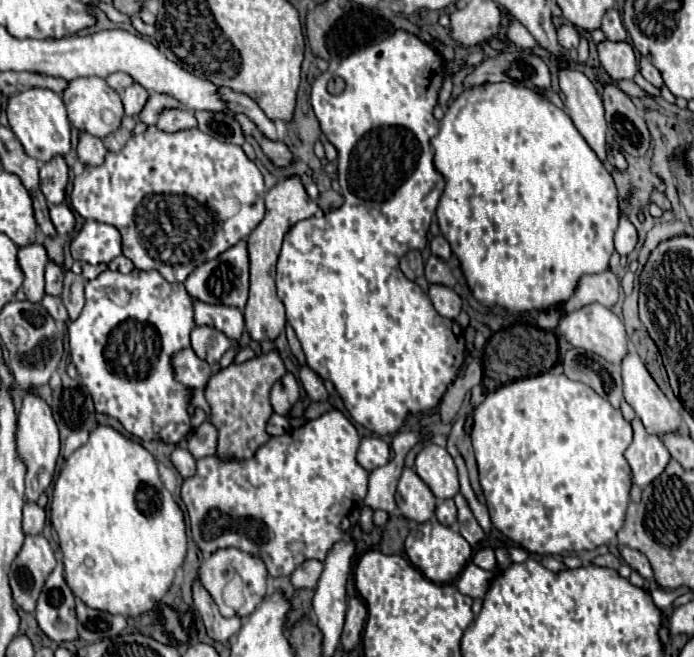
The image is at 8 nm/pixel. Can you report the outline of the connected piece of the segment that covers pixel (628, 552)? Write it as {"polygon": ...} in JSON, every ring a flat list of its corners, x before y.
{"polygon":[[619,546,619,550,621,550,623,560,625,560,633,570,637,570,645,580,653,580,653,570,651,570,651,564,649,564,649,560,647,560,645,554,641,554,641,552,637,552,637,550,631,550,631,548,623,548,623,546]]}

